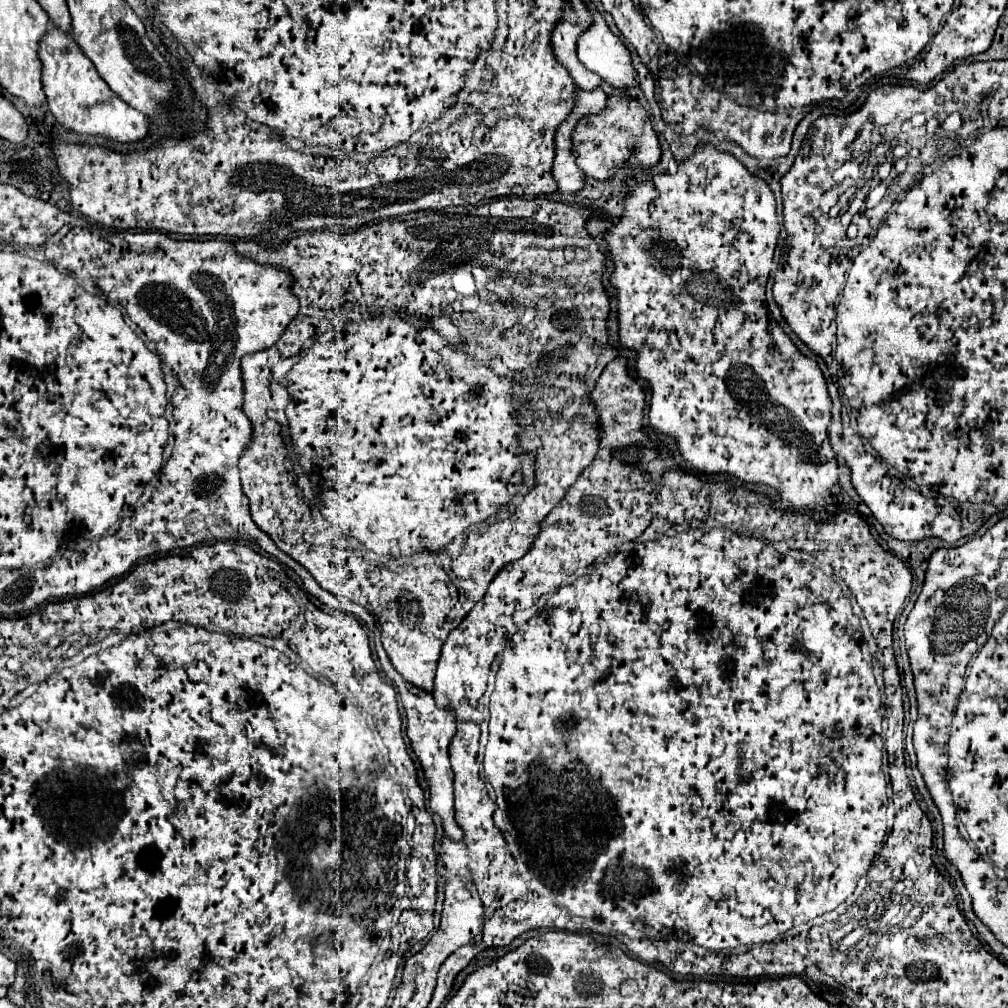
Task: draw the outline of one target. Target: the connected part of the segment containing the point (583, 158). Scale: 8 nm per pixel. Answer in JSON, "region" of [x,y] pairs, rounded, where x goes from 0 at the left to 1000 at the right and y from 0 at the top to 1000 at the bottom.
{"region":[[[603,95],[601,107],[593,113],[579,115],[569,131],[567,131],[567,143],[571,149],[571,163],[573,167],[591,179],[601,179],[611,173],[617,165],[649,165],[655,159],[655,143],[653,135],[647,127],[643,111],[635,105],[633,99],[625,95]]]}

